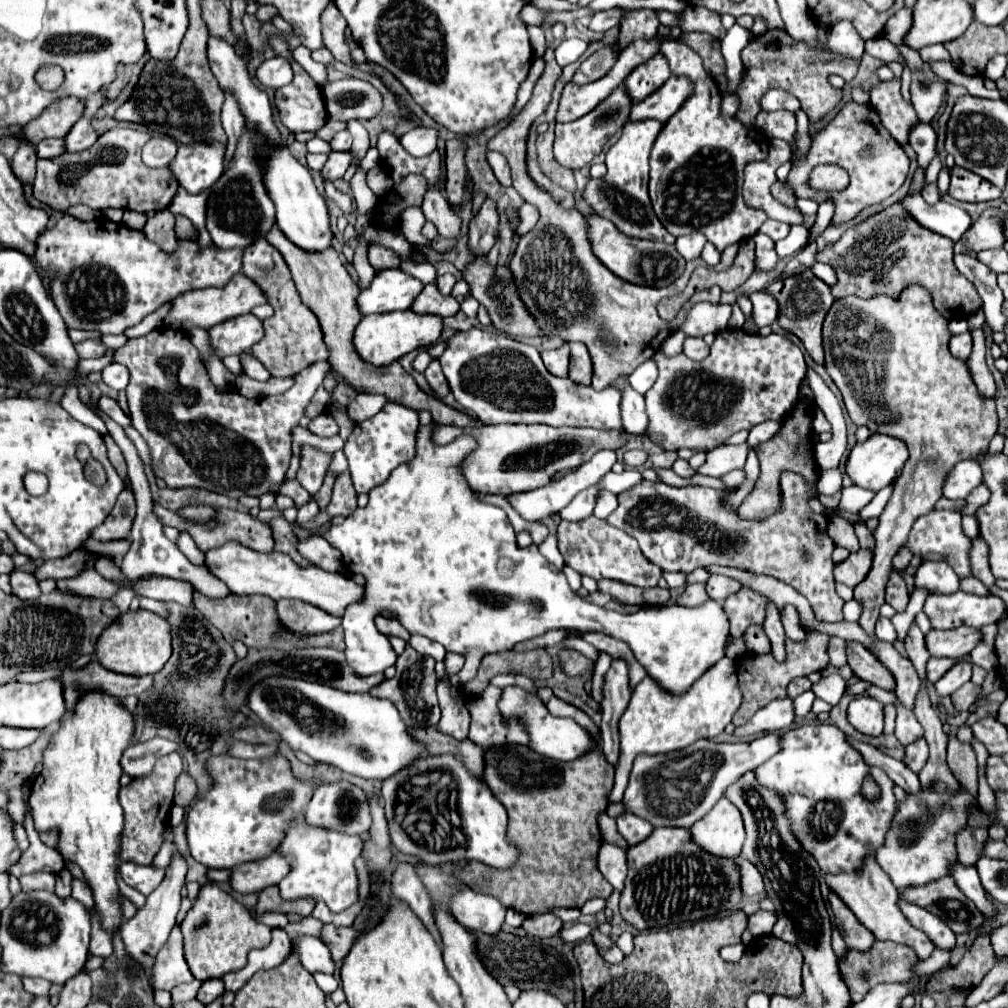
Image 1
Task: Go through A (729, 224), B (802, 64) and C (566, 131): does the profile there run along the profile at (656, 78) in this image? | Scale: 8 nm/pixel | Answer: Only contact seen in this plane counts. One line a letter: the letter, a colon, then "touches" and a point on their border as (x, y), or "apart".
A: touches (667, 61)
B: apart
C: touches (627, 94)

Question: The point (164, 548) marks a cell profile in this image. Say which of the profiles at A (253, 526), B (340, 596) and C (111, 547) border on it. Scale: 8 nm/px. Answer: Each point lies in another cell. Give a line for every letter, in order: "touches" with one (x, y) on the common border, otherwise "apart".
A: touches (156, 514)
B: touches (218, 578)
C: touches (127, 550)

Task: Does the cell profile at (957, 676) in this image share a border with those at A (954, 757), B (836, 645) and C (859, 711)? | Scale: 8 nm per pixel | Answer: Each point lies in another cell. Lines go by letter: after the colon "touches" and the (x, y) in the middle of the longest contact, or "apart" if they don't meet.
A: apart
B: apart
C: apart

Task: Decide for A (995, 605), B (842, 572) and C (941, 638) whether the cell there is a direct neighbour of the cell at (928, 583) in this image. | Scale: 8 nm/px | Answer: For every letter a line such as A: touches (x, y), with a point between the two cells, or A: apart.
A: touches (944, 593)
B: apart
C: apart

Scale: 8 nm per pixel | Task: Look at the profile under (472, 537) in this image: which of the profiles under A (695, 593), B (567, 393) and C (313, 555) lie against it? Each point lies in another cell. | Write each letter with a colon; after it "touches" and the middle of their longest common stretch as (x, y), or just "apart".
A: touches (699, 604)
B: apart
C: touches (333, 547)

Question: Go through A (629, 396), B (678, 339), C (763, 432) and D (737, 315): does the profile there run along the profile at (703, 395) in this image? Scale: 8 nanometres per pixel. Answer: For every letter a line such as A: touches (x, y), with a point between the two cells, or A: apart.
A: touches (646, 414)
B: touches (666, 355)
C: touches (764, 421)
D: touches (734, 329)

